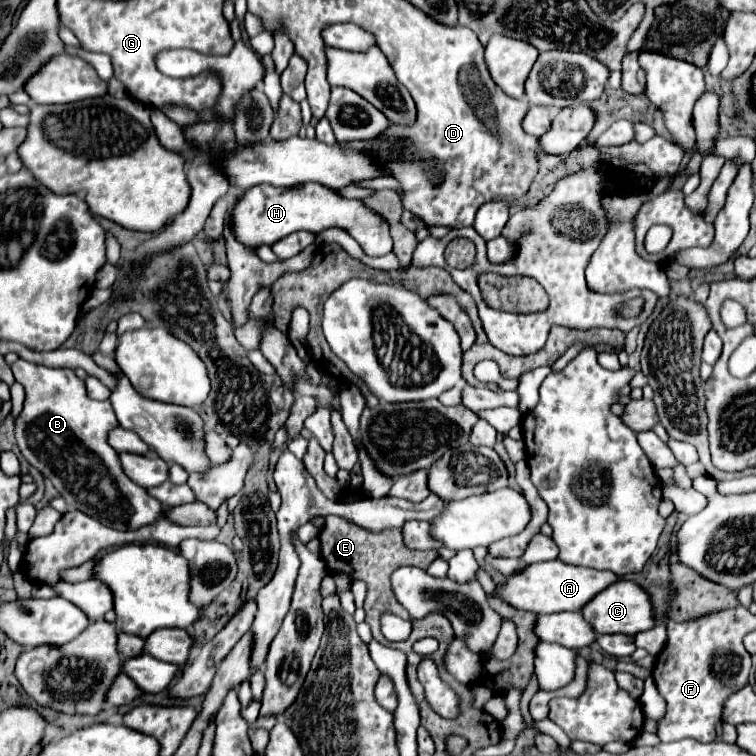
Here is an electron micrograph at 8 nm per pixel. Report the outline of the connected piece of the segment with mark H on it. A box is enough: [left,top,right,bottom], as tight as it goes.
[229,182,393,256]

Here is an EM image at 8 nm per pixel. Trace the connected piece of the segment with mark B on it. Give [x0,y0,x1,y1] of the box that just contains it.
[11,358,167,530]

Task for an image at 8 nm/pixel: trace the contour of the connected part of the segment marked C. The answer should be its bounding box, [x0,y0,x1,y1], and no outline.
[583,580,655,634]

